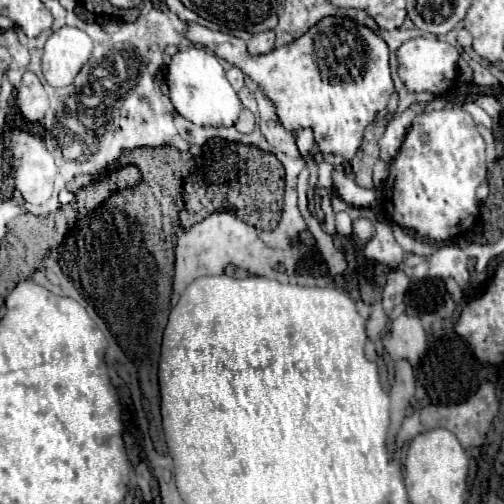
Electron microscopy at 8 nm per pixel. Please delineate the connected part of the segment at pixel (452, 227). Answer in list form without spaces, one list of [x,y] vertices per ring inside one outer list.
[[[464,108],[438,110],[414,118],[384,182],[384,204],[392,220],[430,240],[464,234],[478,218],[478,186],[486,180],[486,144]]]

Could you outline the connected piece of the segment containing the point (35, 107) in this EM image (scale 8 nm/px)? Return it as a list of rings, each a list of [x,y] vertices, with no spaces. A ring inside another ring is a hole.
[[[32,72],[24,74],[16,100],[18,100],[18,108],[20,108],[22,116],[30,122],[42,120],[48,112],[48,94],[42,88],[36,74],[32,74]]]

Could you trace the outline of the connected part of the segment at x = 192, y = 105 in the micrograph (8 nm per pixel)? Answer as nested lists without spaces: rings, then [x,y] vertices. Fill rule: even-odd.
[[[188,46],[178,50],[168,64],[168,86],[176,112],[198,126],[232,126],[242,110],[242,102],[226,80],[218,56],[206,48]]]

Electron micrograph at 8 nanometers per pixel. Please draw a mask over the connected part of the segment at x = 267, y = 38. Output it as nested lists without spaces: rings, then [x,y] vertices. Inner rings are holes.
[[[268,30],[268,32],[260,32],[256,36],[250,38],[248,42],[248,52],[250,54],[268,54],[270,50],[274,48],[274,32]]]

